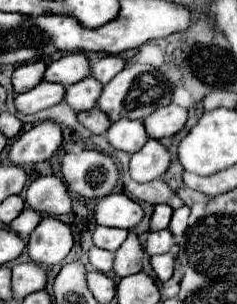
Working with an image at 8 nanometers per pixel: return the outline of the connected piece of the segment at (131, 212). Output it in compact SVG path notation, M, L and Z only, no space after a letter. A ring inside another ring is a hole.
M105 195L97 201L95 207L95 221L97 225L105 227L121 227L131 229L143 219L143 209L137 201L129 199L127 195Z

